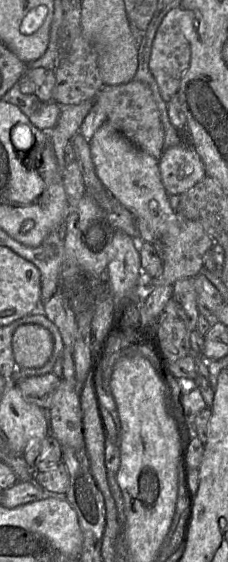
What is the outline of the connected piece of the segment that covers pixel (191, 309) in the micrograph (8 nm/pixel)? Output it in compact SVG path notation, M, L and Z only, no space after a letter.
M194 278L181 279L173 285L172 299L175 302L178 318L185 324L188 332L197 329L199 310Z

